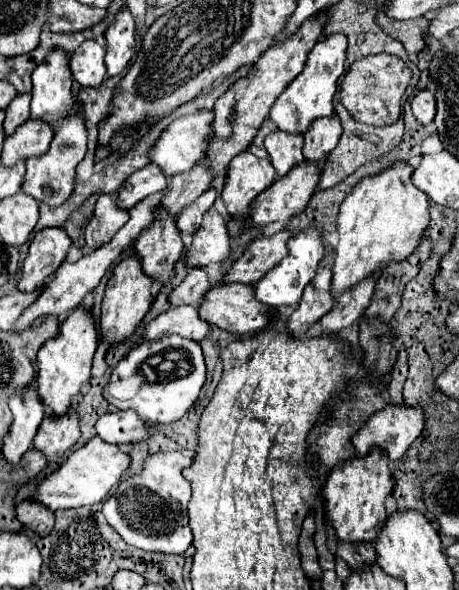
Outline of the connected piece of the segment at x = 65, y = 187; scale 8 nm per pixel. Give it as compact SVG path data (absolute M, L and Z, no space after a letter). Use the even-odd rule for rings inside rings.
M78 113L66 115L60 121L60 125L58 125L58 129L54 133L50 149L44 155L26 161L26 179L24 179L22 191L26 195L32 195L36 201L44 201L44 203L48 203L52 207L62 205L72 195L76 165L86 155L86 141L88 141L86 135L88 135L88 131L86 131L82 115L78 115Z

